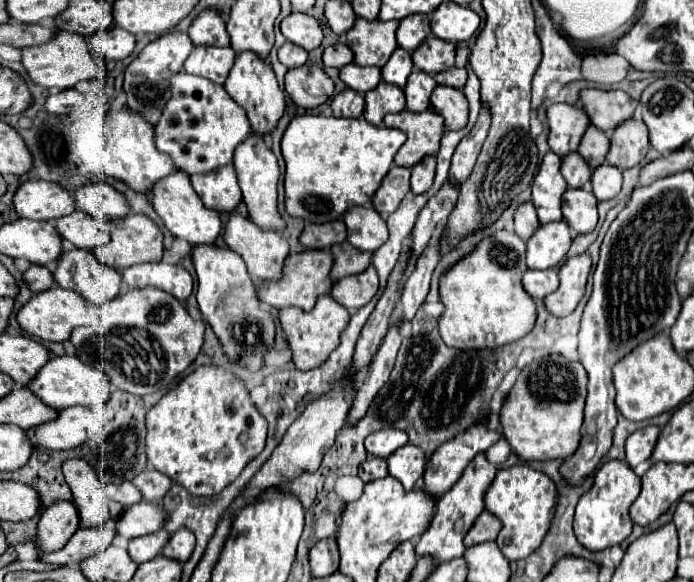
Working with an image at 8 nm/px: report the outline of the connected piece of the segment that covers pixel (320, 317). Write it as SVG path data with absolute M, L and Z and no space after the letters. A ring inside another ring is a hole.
M324 294L316 300L316 306L310 312L304 312L300 308L282 308L278 314L278 320L290 344L294 366L298 370L312 370L312 368L318 368L330 356L330 352L338 346L340 332L348 326L350 314L334 298Z

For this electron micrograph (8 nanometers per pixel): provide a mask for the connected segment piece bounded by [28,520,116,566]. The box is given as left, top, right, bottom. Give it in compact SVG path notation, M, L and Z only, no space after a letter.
M108 520L104 526L100 528L78 528L74 532L74 536L66 542L66 548L58 550L58 552L42 552L42 548L38 548L38 538L30 538L28 542L34 544L36 552L38 552L38 560L46 562L46 564L56 564L56 566L66 566L66 564L78 564L84 558L102 552L106 546L112 544L116 532L114 532L114 522Z

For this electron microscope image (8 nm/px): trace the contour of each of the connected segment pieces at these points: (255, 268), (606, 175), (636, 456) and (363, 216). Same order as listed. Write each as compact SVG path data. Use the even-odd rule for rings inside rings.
M232 212L226 226L224 226L224 242L230 250L238 252L246 262L246 268L254 280L274 280L280 278L282 262L288 256L288 242L276 230L262 230L248 218L248 214Z
M602 164L592 172L592 192L598 200L610 200L622 188L622 172L616 166Z
M646 426L646 428L630 434L630 438L626 440L626 462L632 468L650 458L654 444L658 440L658 434L660 434L658 426Z
M354 206L344 212L348 228L346 240L360 252L374 252L388 240L388 228L382 216L372 206Z

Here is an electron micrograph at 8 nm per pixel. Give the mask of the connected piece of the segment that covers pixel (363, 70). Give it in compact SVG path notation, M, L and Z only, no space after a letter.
M350 62L340 70L340 80L344 84L348 84L352 90L364 94L378 86L380 70L376 66L358 66L358 64Z

